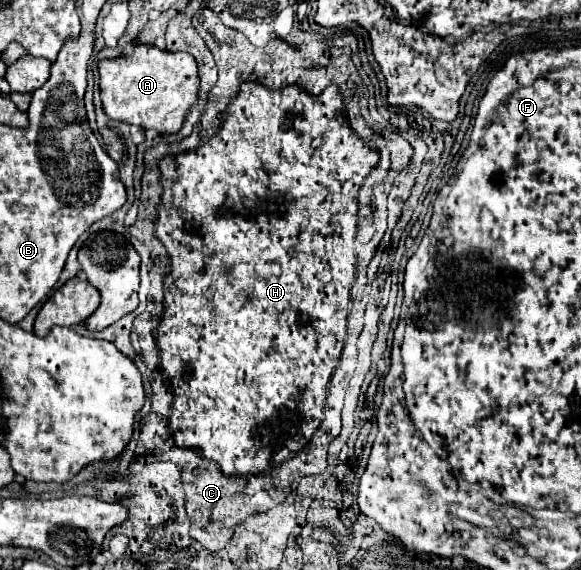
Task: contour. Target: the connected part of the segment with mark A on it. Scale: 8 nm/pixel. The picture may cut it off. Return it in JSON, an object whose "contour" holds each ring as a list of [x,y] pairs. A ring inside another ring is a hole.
{"contour":[[[136,44],[136,48],[126,56],[100,60],[98,72],[104,112],[114,120],[144,130],[156,130],[158,134],[176,134],[198,100],[198,66],[194,56],[188,52],[166,52],[156,46]]]}

